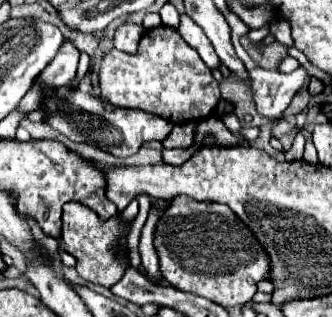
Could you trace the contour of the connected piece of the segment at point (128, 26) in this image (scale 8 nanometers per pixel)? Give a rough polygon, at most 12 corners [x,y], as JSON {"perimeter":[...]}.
{"perimeter":[[124,23],[114,35],[114,47],[134,55],[138,51],[142,25]]}

